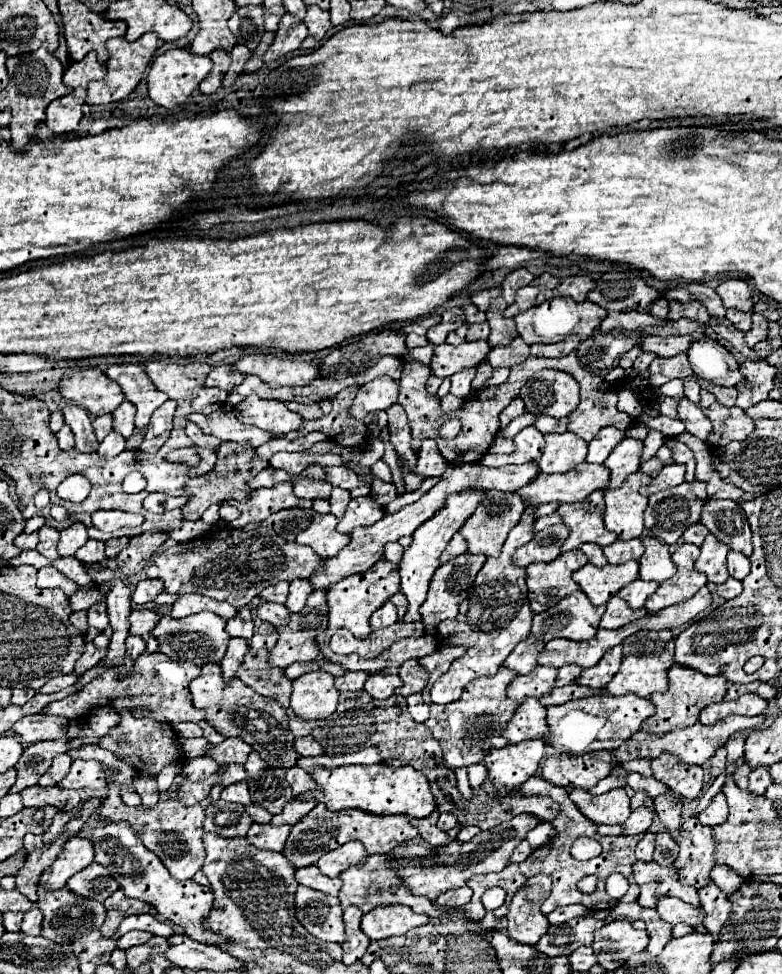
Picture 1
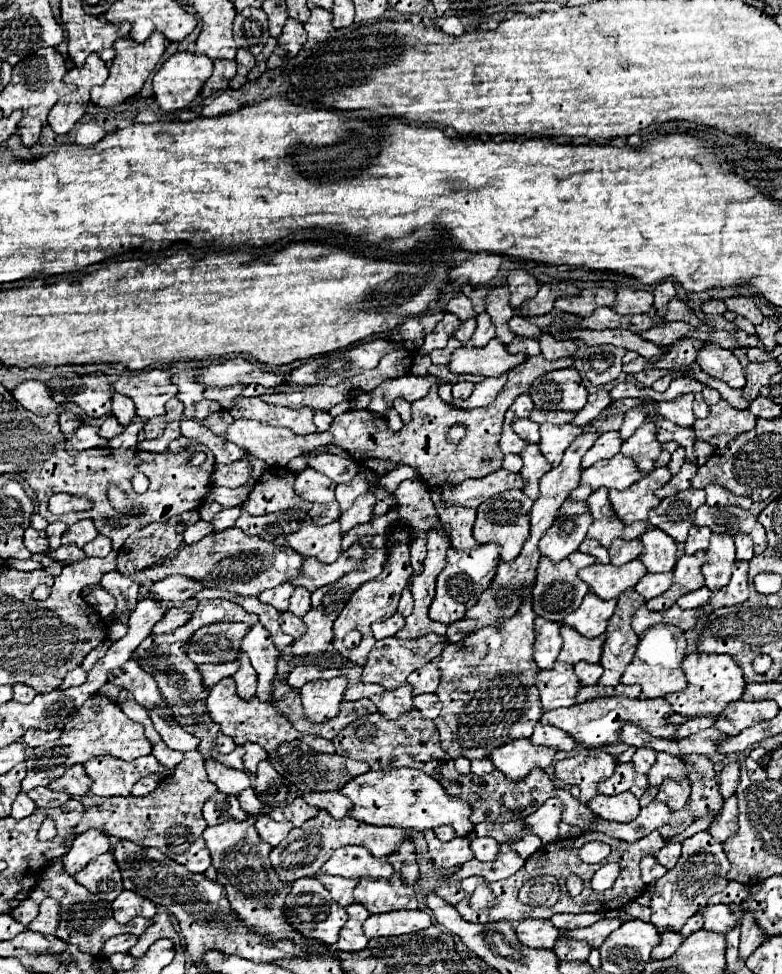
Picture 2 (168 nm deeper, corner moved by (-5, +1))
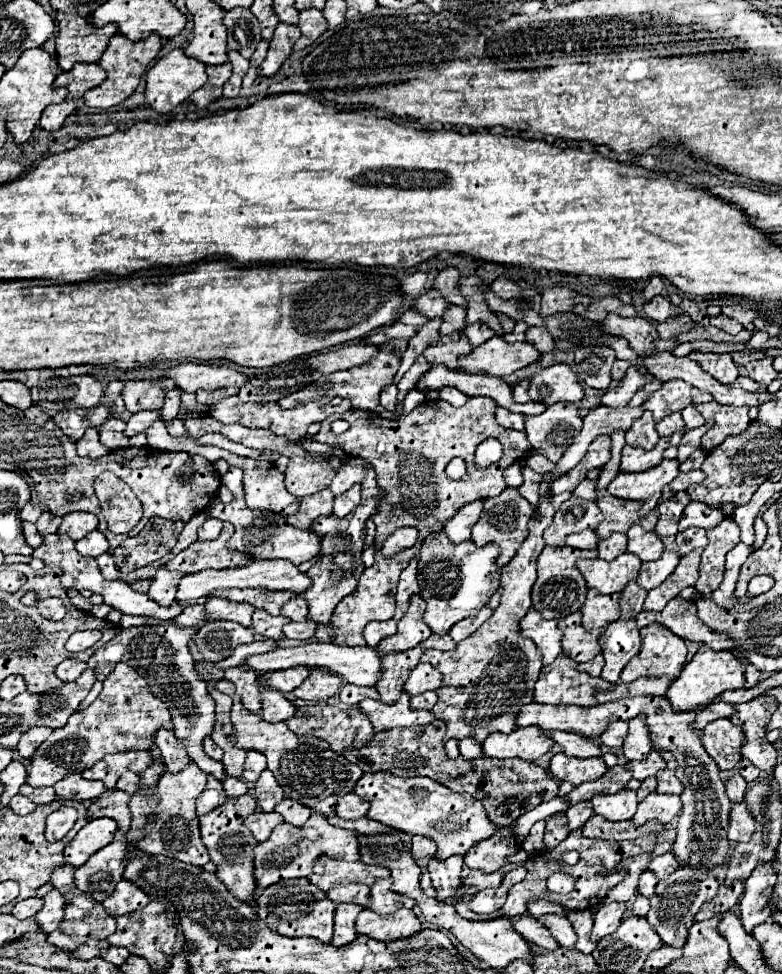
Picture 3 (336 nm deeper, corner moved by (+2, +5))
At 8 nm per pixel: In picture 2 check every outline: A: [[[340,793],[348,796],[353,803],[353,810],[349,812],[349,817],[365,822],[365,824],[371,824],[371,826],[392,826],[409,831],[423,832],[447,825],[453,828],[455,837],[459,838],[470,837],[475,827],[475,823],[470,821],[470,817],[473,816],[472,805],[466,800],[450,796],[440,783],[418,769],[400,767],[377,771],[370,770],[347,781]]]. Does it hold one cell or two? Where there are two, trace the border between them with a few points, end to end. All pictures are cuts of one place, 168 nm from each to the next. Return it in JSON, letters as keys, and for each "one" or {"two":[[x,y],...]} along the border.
{"A":"one"}

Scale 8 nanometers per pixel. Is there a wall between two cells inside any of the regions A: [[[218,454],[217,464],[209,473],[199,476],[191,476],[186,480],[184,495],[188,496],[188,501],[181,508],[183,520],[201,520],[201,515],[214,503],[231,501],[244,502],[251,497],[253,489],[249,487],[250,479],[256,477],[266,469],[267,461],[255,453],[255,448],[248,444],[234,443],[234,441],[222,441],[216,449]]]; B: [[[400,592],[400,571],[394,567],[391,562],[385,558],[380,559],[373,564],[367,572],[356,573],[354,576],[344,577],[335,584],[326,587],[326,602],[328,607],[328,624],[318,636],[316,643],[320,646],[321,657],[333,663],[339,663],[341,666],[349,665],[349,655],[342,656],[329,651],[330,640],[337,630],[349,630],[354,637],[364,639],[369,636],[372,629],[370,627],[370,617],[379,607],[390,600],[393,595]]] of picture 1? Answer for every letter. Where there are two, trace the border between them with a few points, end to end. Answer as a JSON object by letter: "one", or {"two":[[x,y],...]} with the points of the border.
{"A":"one","B":"one"}

